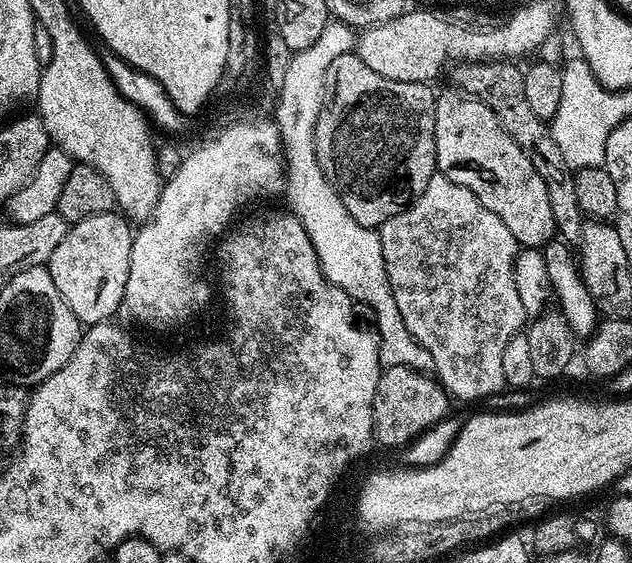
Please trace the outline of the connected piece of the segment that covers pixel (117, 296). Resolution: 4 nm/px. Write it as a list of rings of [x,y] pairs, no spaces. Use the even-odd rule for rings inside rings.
[[[106,211],[93,217],[85,217],[80,223],[70,224],[65,233],[65,241],[61,241],[61,245],[57,245],[57,249],[53,249],[53,253],[47,258],[45,266],[53,277],[53,285],[61,289],[61,297],[65,297],[69,309],[73,309],[80,324],[108,322],[114,316],[111,314],[114,311],[116,314],[122,308],[126,282],[129,281],[134,240],[132,224],[122,214]]]

